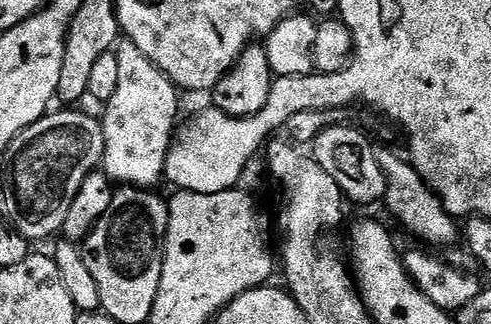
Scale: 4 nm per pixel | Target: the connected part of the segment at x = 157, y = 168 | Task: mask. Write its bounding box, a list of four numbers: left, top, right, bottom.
[101,41,180,189]

